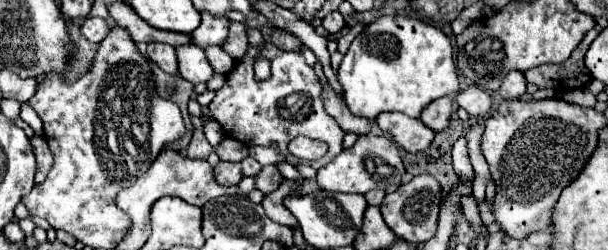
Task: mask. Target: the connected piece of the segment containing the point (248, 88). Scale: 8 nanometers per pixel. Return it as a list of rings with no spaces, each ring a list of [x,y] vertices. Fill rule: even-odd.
[[[264,41],[262,47],[248,45],[246,55],[236,63],[238,65],[226,75],[224,87],[218,89],[216,97],[208,103],[208,111],[212,119],[220,123],[220,127],[224,129],[224,135],[244,143],[246,147],[276,145],[278,151],[286,155],[286,159],[292,165],[302,163],[298,157],[294,157],[288,151],[288,143],[294,137],[304,135],[304,137],[326,141],[330,145],[328,155],[308,163],[314,169],[324,167],[330,159],[334,159],[342,151],[342,137],[344,137],[342,129],[322,109],[322,85],[314,69],[306,65],[302,53],[288,53]],[[256,55],[266,55],[272,63],[272,75],[266,81],[258,81],[254,77],[252,65],[254,65]]]

